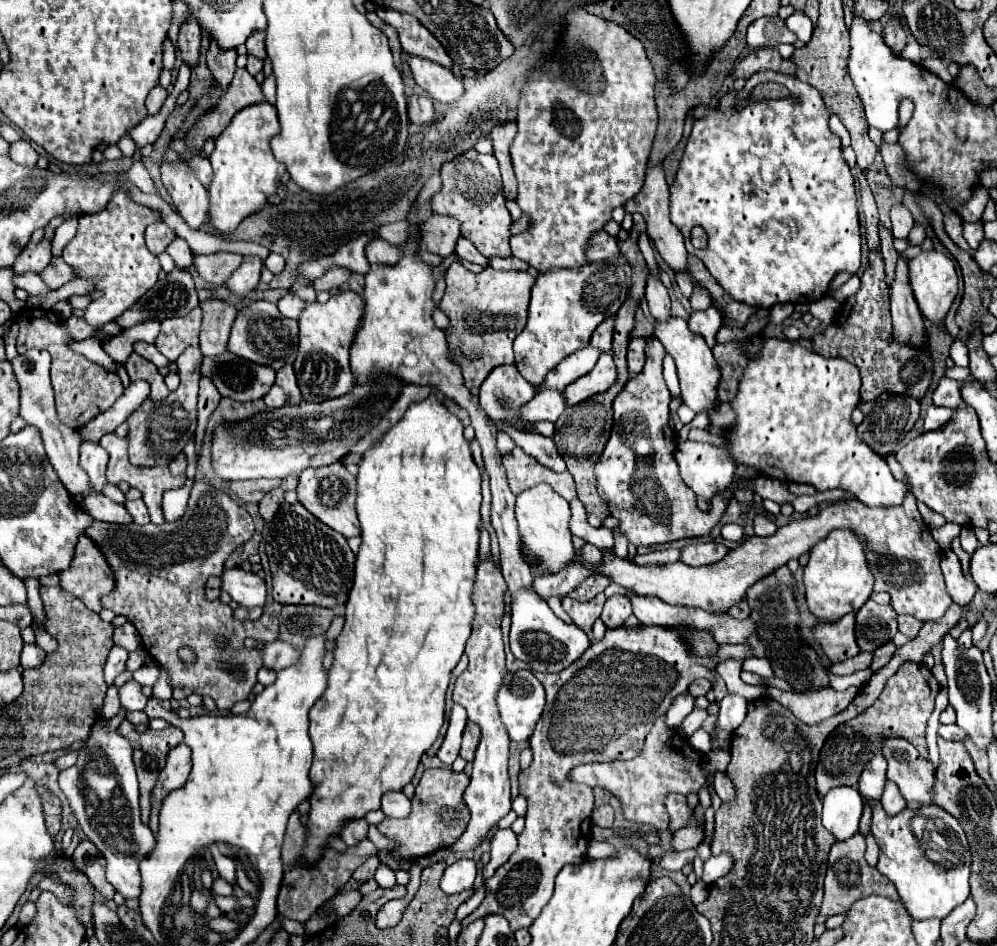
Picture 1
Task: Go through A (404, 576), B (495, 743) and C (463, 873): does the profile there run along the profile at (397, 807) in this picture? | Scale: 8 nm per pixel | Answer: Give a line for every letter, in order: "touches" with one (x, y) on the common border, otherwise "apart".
A: touches (385, 793)
B: apart
C: apart

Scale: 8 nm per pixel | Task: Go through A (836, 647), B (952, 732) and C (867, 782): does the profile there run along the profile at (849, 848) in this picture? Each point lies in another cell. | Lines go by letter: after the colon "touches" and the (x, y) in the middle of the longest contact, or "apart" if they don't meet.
A: apart
B: apart
C: apart

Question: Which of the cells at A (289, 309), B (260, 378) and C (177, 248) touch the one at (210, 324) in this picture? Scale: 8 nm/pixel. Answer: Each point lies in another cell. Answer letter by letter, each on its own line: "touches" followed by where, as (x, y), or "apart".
A: apart
B: touches (215, 355)
C: apart

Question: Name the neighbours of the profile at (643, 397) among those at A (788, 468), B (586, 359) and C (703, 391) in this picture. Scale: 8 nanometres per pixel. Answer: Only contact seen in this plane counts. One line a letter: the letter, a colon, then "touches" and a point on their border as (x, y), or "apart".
A: touches (680, 474)
B: apart
C: touches (660, 343)

